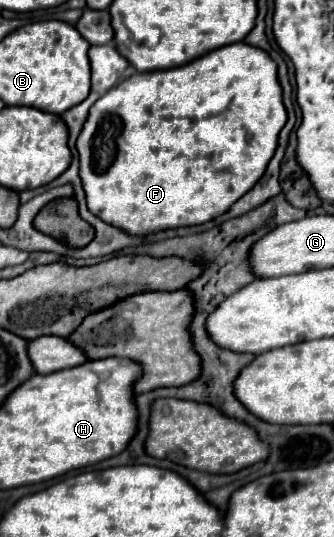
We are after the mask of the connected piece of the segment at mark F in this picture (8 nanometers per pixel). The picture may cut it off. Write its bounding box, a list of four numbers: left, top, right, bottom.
[76,42,286,234]

